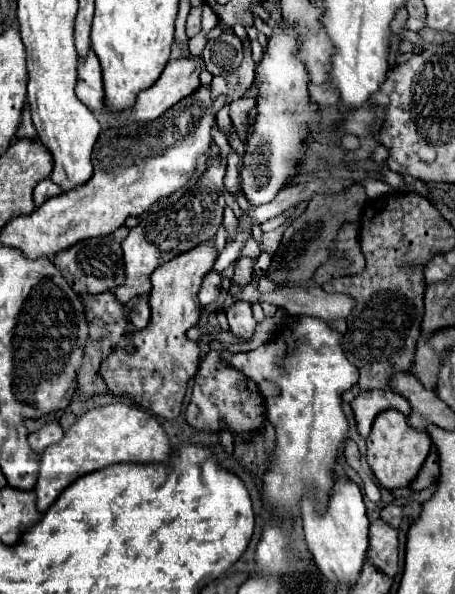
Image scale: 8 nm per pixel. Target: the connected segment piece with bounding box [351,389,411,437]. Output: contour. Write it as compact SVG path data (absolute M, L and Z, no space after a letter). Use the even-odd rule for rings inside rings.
M379 389L365 391L359 397L355 397L355 401L351 403L351 407L353 407L353 413L355 413L357 429L359 429L359 433L363 437L369 435L373 419L377 417L377 413L387 411L387 409L397 409L403 415L411 413L409 401L405 397L401 397L399 393L391 391L391 389L389 391L379 391Z

